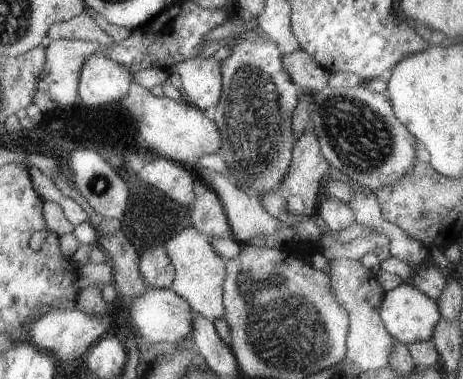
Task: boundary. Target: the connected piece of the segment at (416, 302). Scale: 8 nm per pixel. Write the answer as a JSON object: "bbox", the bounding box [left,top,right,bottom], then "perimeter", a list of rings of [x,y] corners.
{"bbox":[378,281,440,345],"perimeter":[[[402,281],[398,287],[394,287],[392,291],[384,293],[378,313],[380,313],[382,325],[388,331],[388,335],[392,335],[394,341],[400,341],[404,345],[428,343],[432,339],[434,327],[440,321],[440,311],[438,311],[436,301],[430,299],[428,295],[420,293],[416,287],[412,287],[410,281]]]}

